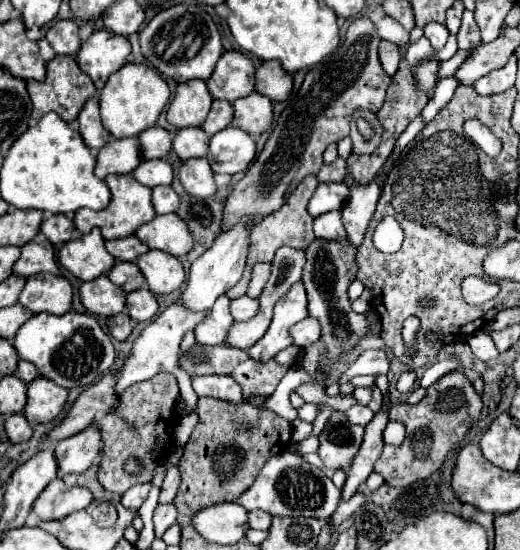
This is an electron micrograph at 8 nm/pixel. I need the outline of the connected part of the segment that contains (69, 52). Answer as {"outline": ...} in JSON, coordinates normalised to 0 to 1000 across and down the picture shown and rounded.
{"outline":[[[112,36],[88,62],[88,73],[104,87],[108,98],[123,102],[146,102],[158,73],[150,65],[150,44],[138,36]]]}

